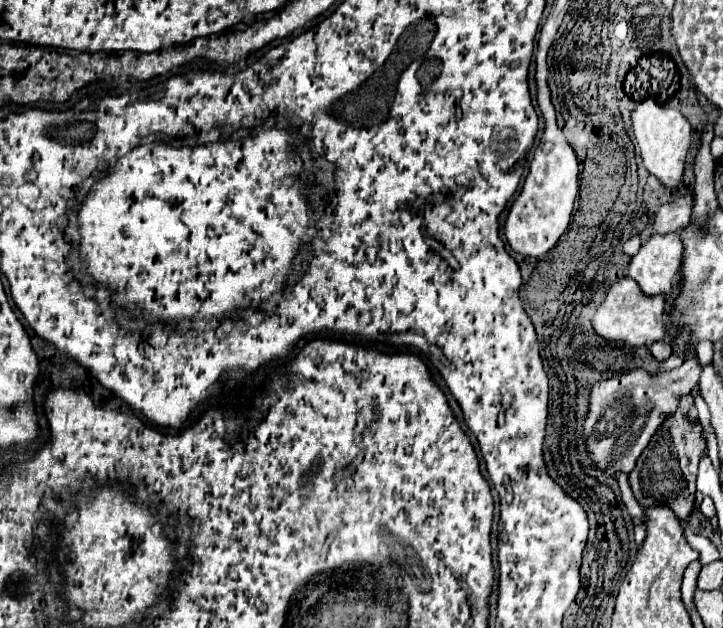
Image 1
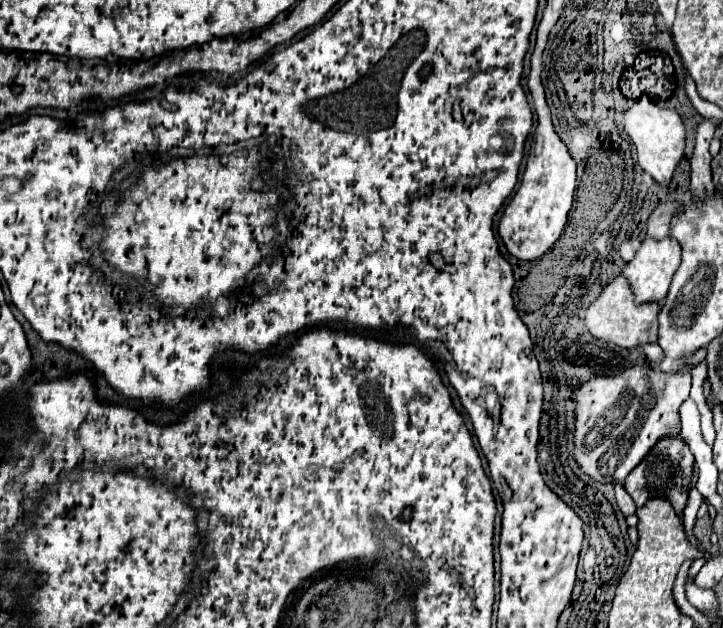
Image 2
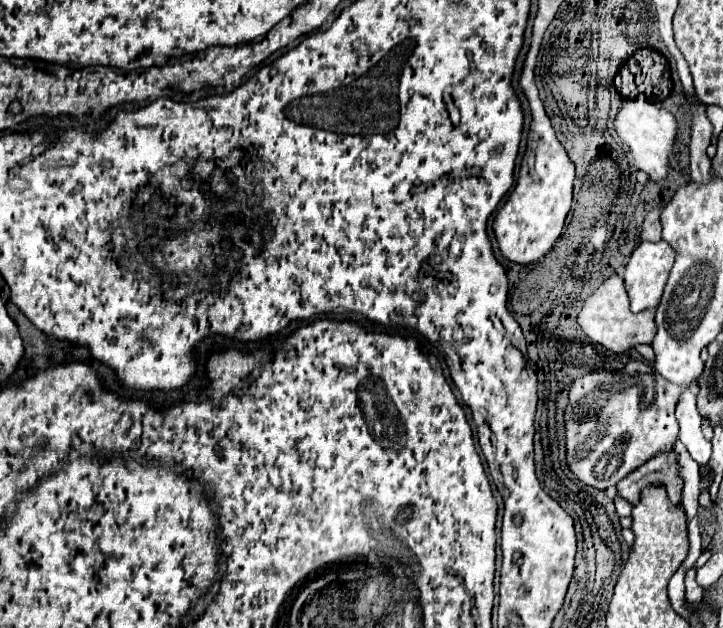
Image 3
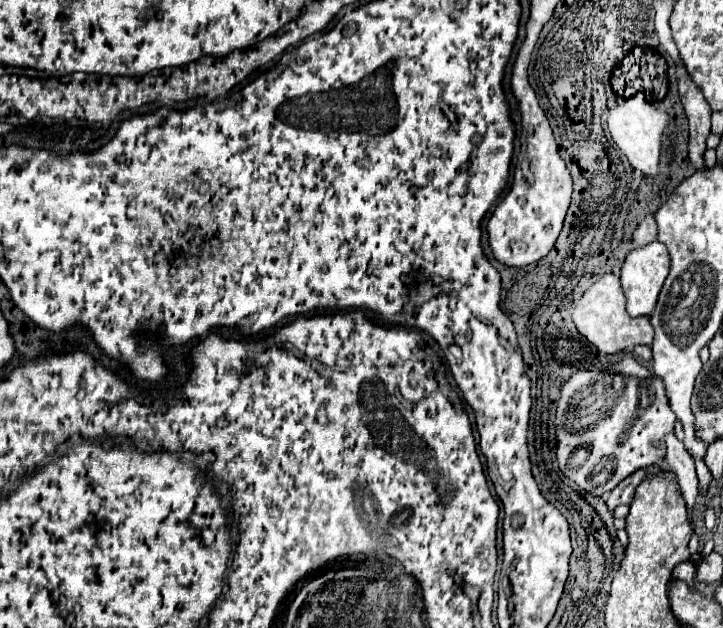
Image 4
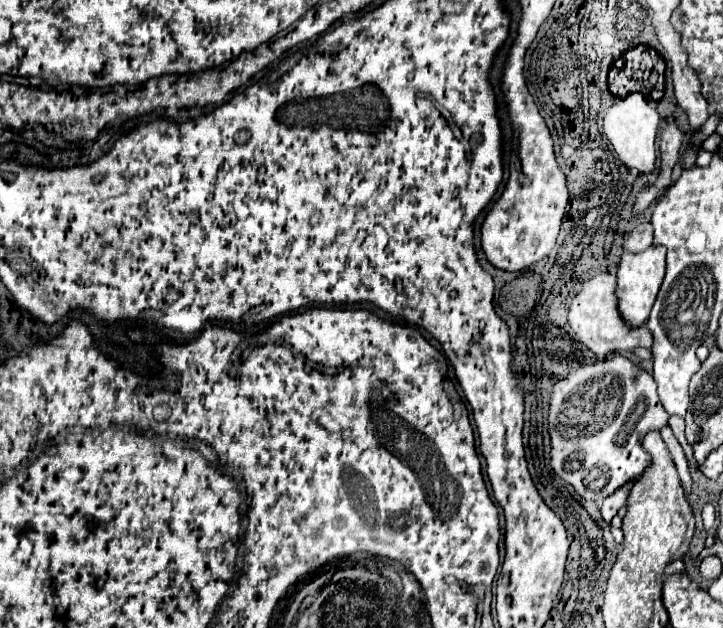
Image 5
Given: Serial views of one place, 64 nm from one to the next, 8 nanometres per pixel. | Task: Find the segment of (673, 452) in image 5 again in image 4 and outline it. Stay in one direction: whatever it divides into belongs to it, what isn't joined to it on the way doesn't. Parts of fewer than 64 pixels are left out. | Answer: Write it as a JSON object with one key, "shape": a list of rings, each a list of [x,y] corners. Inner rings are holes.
{"shape":[[[670,434],[666,438],[666,444],[668,444],[668,452],[666,452],[664,464],[666,464],[668,470],[672,470],[676,474],[680,492],[682,492],[682,496],[686,500],[688,510],[692,512],[694,500],[698,496],[698,476],[696,476],[694,460],[692,460],[692,456],[688,456],[684,444],[676,438],[676,434]]]}

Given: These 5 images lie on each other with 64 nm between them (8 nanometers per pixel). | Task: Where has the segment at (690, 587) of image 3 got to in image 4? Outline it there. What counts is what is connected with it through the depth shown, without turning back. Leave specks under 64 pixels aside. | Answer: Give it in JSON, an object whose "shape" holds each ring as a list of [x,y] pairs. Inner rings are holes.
{"shape":[[[680,562],[680,564],[674,568],[674,572],[672,572],[672,576],[674,576],[674,578],[678,578],[678,580],[686,582],[692,590],[696,590],[694,574],[696,574],[696,566],[694,566],[692,562]]]}

